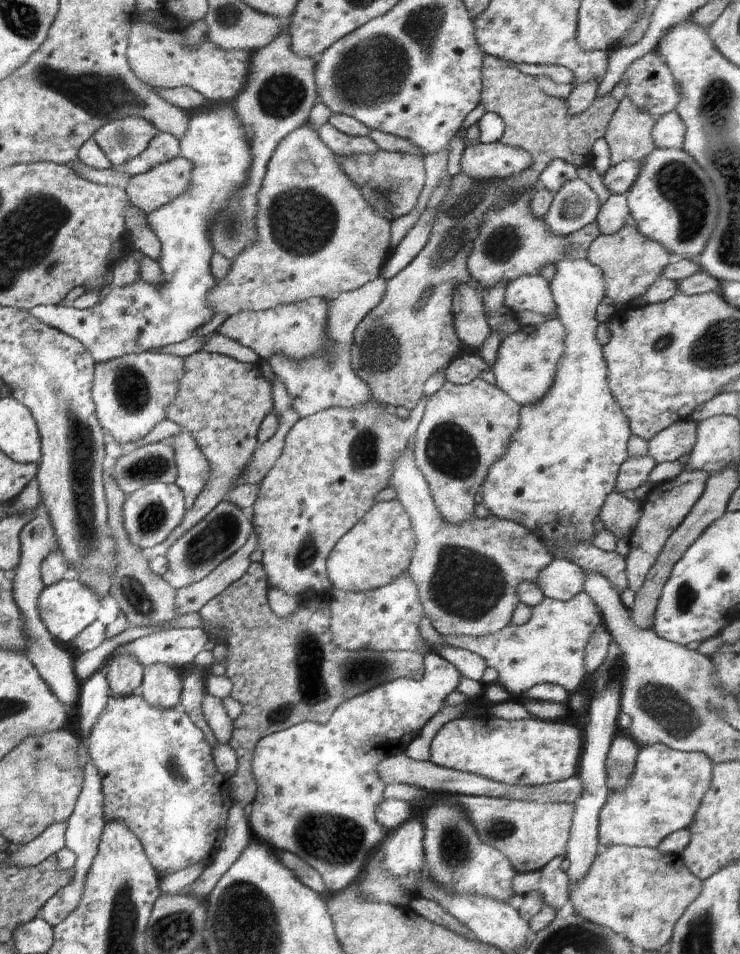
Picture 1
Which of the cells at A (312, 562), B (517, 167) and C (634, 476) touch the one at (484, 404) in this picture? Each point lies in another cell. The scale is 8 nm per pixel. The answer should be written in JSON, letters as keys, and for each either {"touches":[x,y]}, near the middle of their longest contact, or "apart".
{"A":{"touches":[421,418]},"B":"apart","C":"apart"}

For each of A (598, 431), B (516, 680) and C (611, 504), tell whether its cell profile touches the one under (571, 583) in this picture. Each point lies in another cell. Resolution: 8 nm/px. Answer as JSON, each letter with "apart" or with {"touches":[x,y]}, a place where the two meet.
{"A":{"touches":[563,559]},"B":{"touches":[563,600]},"C":"apart"}

